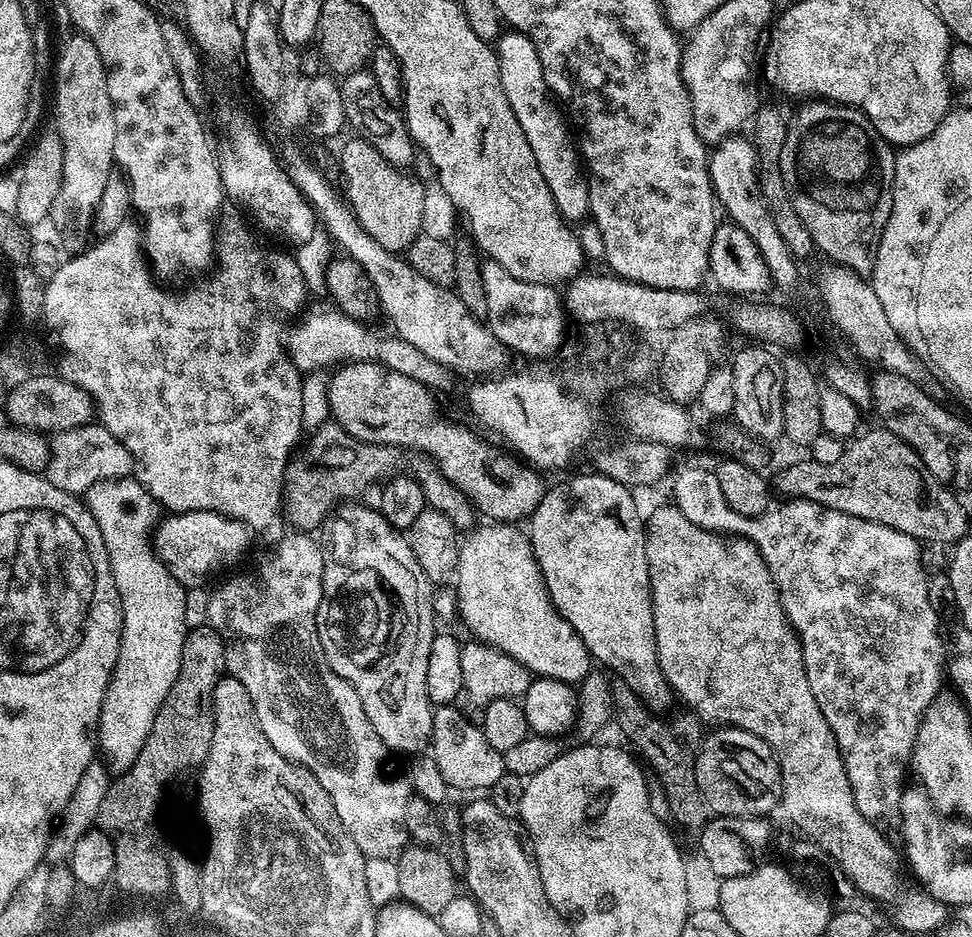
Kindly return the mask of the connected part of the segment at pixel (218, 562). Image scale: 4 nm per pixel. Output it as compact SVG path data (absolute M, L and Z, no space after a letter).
M178 512L168 514L155 525L154 538L159 544L176 544L173 548L160 548L158 555L167 564L172 577L185 589L207 585L212 572L219 568L232 568L248 552L252 544L253 529L232 516L220 512Z

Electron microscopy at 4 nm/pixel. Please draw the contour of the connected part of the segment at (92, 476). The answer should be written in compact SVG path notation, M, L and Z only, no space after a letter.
M99 422L55 433L50 443L53 452L46 469L47 478L67 492L87 494L103 480L122 480L133 475L134 461L130 450L126 450L126 446L122 446L122 442Z

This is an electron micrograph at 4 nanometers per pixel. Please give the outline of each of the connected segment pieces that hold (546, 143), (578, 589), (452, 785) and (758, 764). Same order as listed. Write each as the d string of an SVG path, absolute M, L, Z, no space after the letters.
M504 30L500 41L495 41L494 47L498 58L498 74L502 78L502 90L506 90L506 102L510 102L510 110L514 110L514 118L518 118L522 126L522 134L526 134L526 142L530 142L534 158L538 158L538 170L542 170L542 178L546 178L550 194L554 194L554 206L558 208L560 217L565 222L587 221L590 216L588 181L582 167L582 157L577 141L574 136L572 140L568 133L568 124L564 121L565 113L554 99L542 74L542 62L538 62L538 50L534 50L534 42L530 42L526 34Z
M593 470L589 476L574 477L569 484L556 484L553 488L551 485L545 491L542 502L538 502L538 506L531 514L530 523L532 523L532 528L530 527L530 539L532 541L532 549L534 550L534 558L542 570L542 578L546 582L546 590L550 594L554 606L562 614L562 618L566 618L566 622L570 622L570 626L574 626L578 638L582 638L582 642L586 642L586 650L591 654L593 661L597 665L607 669L616 680L626 682L626 686L630 686L630 690L634 690L636 696L652 712L664 714L664 711L671 706L672 700L674 701L674 693L668 687L668 679L662 670L662 666L658 662L658 650L656 649L656 639L654 638L652 579L650 578L650 570L646 562L646 538L644 537L646 520L642 512L640 516L640 508L636 505L636 500L632 495L634 495L634 492L629 485L618 482L614 478L603 475L596 470Z
M437 705L432 713L432 738L430 741L432 759L438 762L449 789L490 790L506 772L504 755L486 741L483 729L470 722L455 705Z
M720 726L703 737L696 753L696 781L698 790L706 798L709 809L718 816L759 816L767 817L767 812L780 808L782 794L782 774L780 763L771 746L763 742L757 735L742 731L741 728Z

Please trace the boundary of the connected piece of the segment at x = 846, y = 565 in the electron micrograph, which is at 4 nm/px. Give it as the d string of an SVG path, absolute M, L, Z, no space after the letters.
M711 467L682 469L676 476L676 485L672 488L672 496L671 499L676 507L682 510L682 514L686 518L690 518L690 522L694 522L694 526L702 526L707 532L731 534L733 537L743 538L756 545L774 578L776 589L780 592L780 604L784 608L786 618L792 624L797 638L800 639L802 658L806 666L806 678L810 682L810 690L814 693L814 699L818 702L818 710L822 710L826 722L830 722L830 730L834 730L834 738L838 742L840 753L844 755L844 765L854 794L854 802L858 806L862 818L866 818L870 823L877 826L885 826L884 824L890 823L899 812L900 815L902 812L902 801L906 796L904 775L907 777L910 772L918 726L922 722L925 710L932 705L933 700L941 691L940 679L943 681L946 676L946 656L944 660L944 640L940 637L940 620L936 617L936 608L932 605L931 594L928 593L928 580L924 577L924 564L920 561L921 541L910 538L910 534L902 534L902 530L890 530L890 526L882 526L878 522L870 522L866 518L854 518L850 514L830 510L821 504L795 498L785 499L783 501L785 504L781 508L773 507L763 516L743 516L728 505L726 498L722 498L718 478Z

